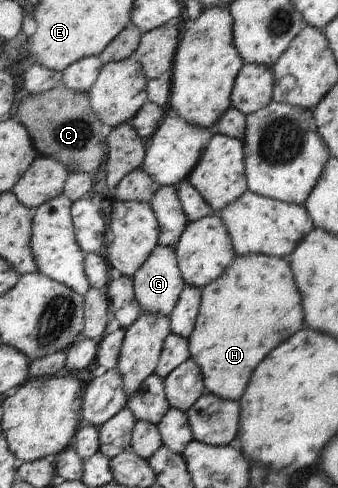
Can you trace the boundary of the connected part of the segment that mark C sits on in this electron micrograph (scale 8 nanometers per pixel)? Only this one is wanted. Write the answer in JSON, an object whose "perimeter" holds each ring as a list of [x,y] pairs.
{"perimeter":[[[35,62],[23,74],[23,97],[16,108],[20,122],[26,125],[35,147],[43,156],[66,164],[71,172],[94,175],[103,163],[105,147],[114,130],[95,113],[88,92],[73,91],[63,82],[64,72],[53,71]]]}

